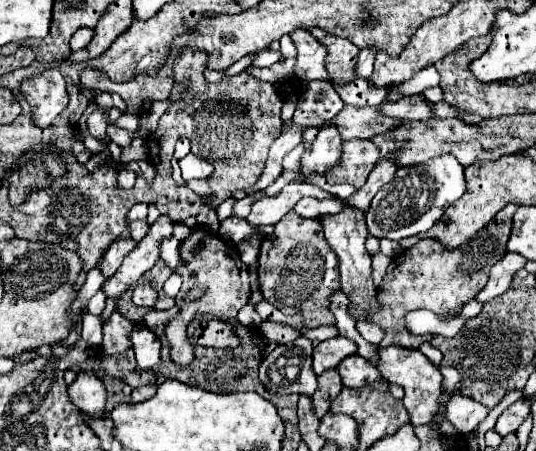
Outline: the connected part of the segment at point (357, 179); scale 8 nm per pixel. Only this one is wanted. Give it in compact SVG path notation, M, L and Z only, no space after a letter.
M349 140L343 142L343 156L337 166L327 170L327 174L333 174L337 180L353 184L355 188L361 188L367 182L369 172L377 164L379 148L371 140Z

